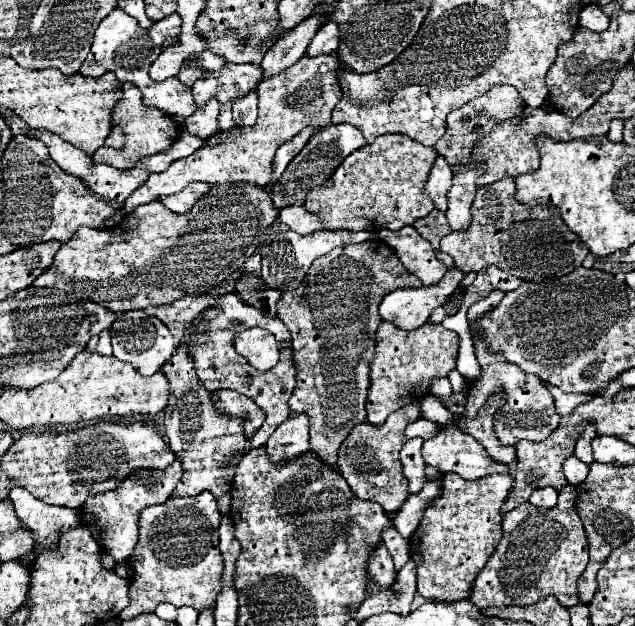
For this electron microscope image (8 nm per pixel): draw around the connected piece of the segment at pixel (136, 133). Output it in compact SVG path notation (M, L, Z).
M124 83L124 99L114 109L114 119L112 121L114 121L114 125L120 125L124 129L124 135L126 135L124 149L100 147L92 155L92 159L96 163L106 163L110 167L134 167L140 159L168 149L172 145L172 141L178 137L178 127L174 127L174 119L170 115L166 115L164 111L160 111L160 109L146 107L142 103L140 89L132 83Z

